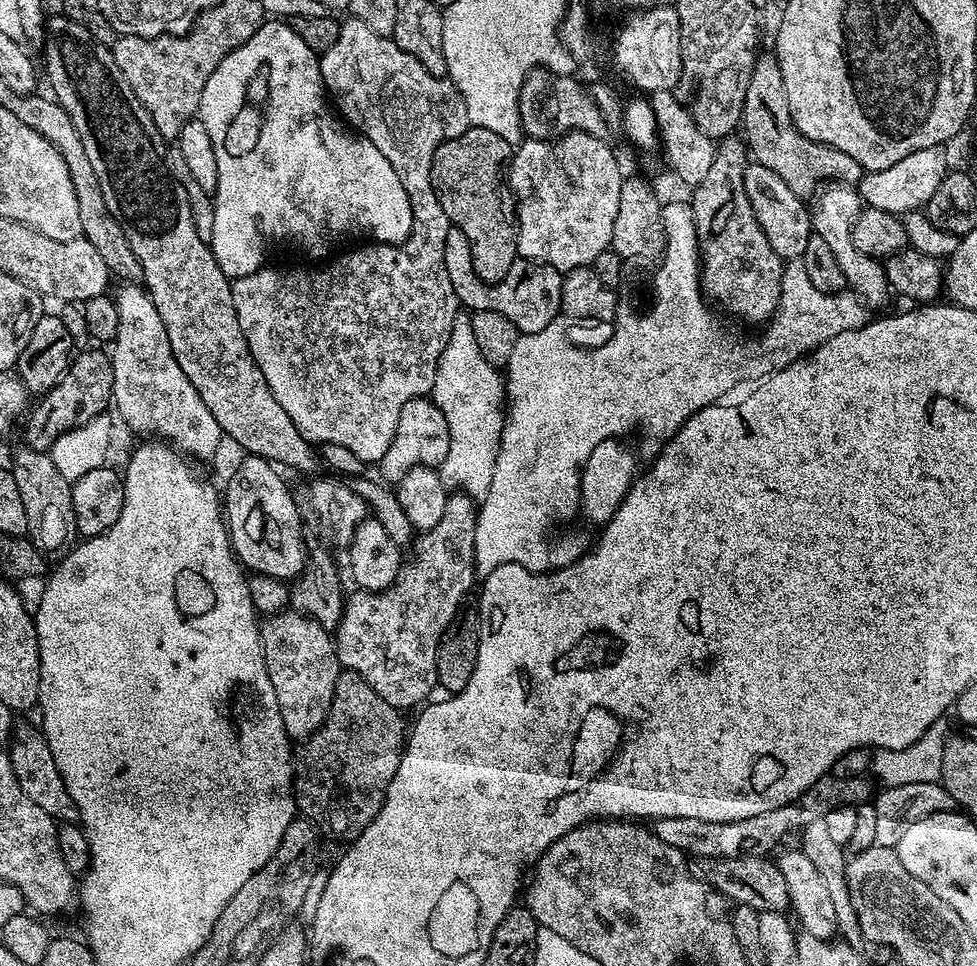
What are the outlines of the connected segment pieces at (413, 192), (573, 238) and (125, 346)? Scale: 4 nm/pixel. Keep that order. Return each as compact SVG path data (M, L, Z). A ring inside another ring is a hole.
M351 18L345 19L341 23L338 42L334 42L334 46L330 46L330 50L326 50L320 56L320 73L324 79L327 95L331 97L334 104L334 99L336 99L337 105L335 104L335 107L338 112L338 107L340 107L341 113L339 112L339 115L357 133L363 134L367 140L374 142L374 146L378 146L378 150L382 150L382 154L386 154L386 162L390 162L390 166L394 166L394 170L406 190L409 202L412 204L412 232L409 233L403 244L368 242L365 248L352 248L349 252L344 252L341 256L336 256L333 260L318 265L317 268L271 268L271 266L265 266L259 268L254 274L237 276L231 281L232 301L240 329L248 343L248 353L251 354L253 362L262 370L268 384L280 384L280 366L302 366L302 364L312 366L318 362L322 366L328 366L328 364L330 366L336 366L336 364L356 366L356 372L362 372L364 380L372 382L372 390L376 388L376 392L380 392L380 398L384 398L380 402L386 404L386 408L388 408L384 412L386 412L386 416L392 416L392 420L394 420L394 418L398 418L398 414L402 414L402 406L406 406L406 402L427 397L431 393L436 377L436 367L442 358L442 350L446 350L446 342L450 338L452 323L458 315L458 301L454 294L454 286L450 286L450 274L446 274L446 254L444 253L446 234L450 225L442 210L442 202L438 202L438 194L432 185L432 163L434 162L434 150L438 150L438 146L442 146L442 142L446 142L450 138L458 138L458 134L462 134L470 127L468 115L464 100L460 97L455 86L452 85L451 80L430 74L430 70L426 70L426 66L422 66L422 62L418 62L418 58L406 54L406 50L402 50L391 36L374 34L374 30L369 30L362 22Z
M570 132L554 140L525 139L515 149L510 169L510 183L516 198L516 219L520 225L518 230L518 253L525 260L537 260L539 264L549 264L561 270L587 268L595 265L596 260L605 251L609 251L614 234L614 217L618 215L618 197L622 194L622 182L626 179L625 173L620 173L620 164L616 156L604 145L605 141L599 136L592 136L589 132Z
M128 282L114 292L114 299L118 306L118 334L114 341L114 349L110 352L113 382L111 399L120 411L120 416L136 432L157 432L163 443L173 447L181 454L189 452L192 456L201 456L208 460L216 452L216 447L222 441L222 433L214 414L202 402L198 390L182 374L182 366L174 358L170 350L170 338L166 338L166 326L162 326L162 318L154 306L151 296L139 283Z

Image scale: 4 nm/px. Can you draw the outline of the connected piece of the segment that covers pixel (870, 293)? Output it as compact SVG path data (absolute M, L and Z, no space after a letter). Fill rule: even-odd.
M832 182L819 193L819 196L820 201L817 202L816 208L814 204L811 209L813 233L821 236L830 245L834 258L838 258L838 267L844 275L845 285L850 289L852 295L859 298L865 308L869 310L882 307L887 302L888 296L890 297L888 279L884 273L883 263L862 254L862 250L858 250L858 246L854 246L852 241L854 222L862 211L859 191L847 184Z

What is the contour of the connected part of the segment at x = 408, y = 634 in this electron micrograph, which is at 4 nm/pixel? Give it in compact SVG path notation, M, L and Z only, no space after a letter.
M449 499L444 517L438 526L427 533L425 540L428 541L417 550L416 557L409 564L408 561L401 563L388 588L383 588L381 592L356 590L352 597L349 595L345 599L344 613L340 616L339 626L334 630L341 669L366 678L366 682L370 682L370 690L374 690L378 698L401 710L412 708L415 704L423 705L429 699L427 696L431 694L432 688L437 687L438 642L444 637L446 626L456 617L461 607L460 599L471 590L472 579L478 575L474 554L477 509L471 503L460 500Z

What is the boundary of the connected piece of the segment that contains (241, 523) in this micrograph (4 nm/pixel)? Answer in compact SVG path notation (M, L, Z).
M251 454L243 458L245 460L233 470L228 480L228 489L222 492L222 512L226 517L232 551L245 569L252 568L248 570L261 576L273 576L276 580L291 581L304 569L306 559L306 543L300 537L300 512L296 509L296 500L288 493L283 478L276 473L279 471L269 461Z

